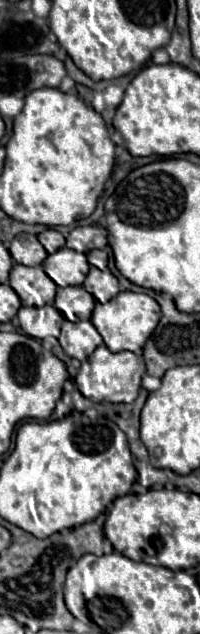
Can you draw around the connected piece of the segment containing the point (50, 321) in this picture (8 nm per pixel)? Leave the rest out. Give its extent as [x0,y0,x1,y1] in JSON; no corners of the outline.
[17,306,64,340]

